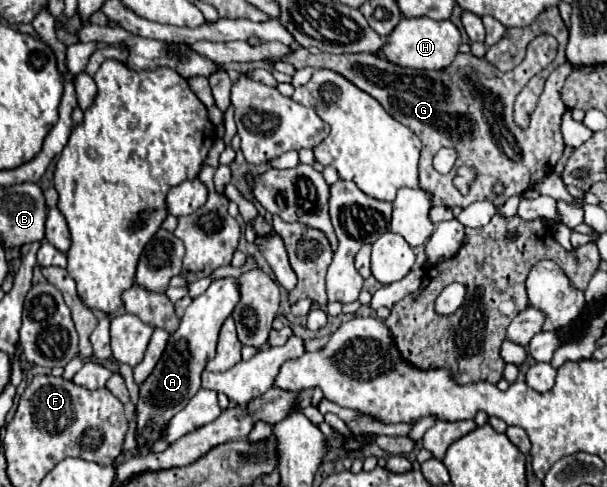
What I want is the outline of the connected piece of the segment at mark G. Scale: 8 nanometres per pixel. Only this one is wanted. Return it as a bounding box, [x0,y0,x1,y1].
[283,34,573,206]

